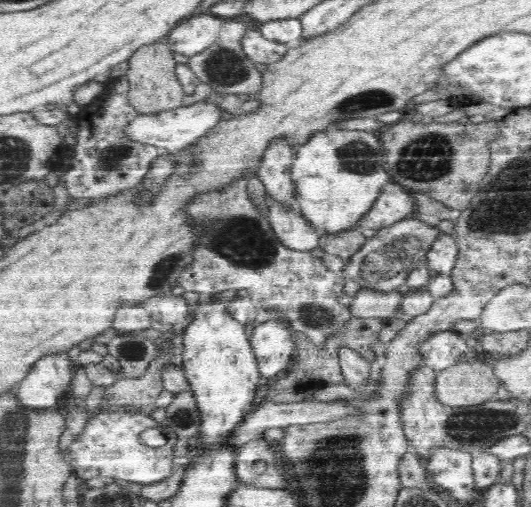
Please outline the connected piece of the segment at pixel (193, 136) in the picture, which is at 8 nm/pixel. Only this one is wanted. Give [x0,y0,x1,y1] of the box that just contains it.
[125,100,224,154]

